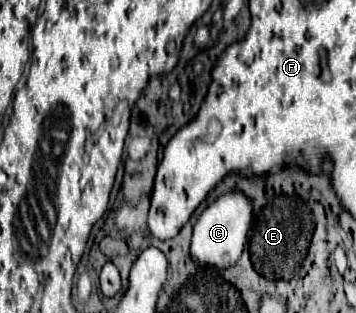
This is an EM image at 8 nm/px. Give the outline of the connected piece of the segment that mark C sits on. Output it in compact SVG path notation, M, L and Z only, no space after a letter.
M228 191L220 195L206 211L198 217L190 255L196 263L214 265L214 267L232 267L244 251L244 243L248 239L248 229L252 223L252 199L246 197L242 191Z

